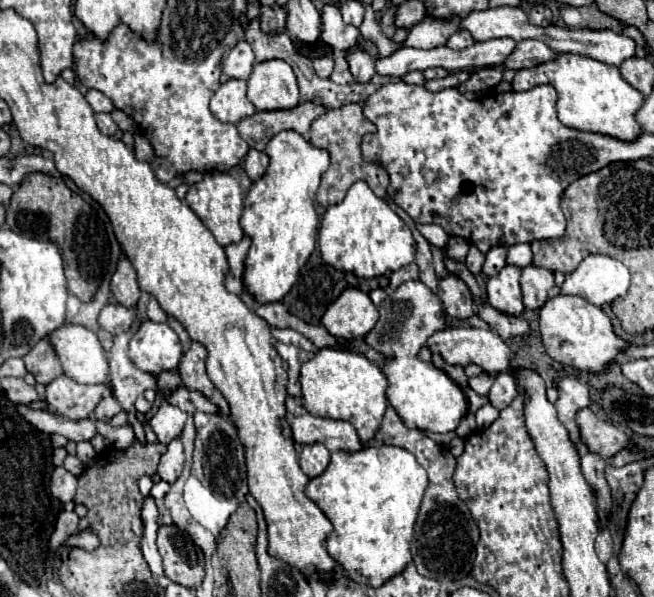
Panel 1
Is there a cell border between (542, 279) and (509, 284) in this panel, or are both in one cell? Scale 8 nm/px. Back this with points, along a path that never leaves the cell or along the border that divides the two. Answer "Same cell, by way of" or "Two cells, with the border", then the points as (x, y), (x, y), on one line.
Two cells, with the border (522, 269), (520, 283), (522, 290), (522, 301), (525, 310)

